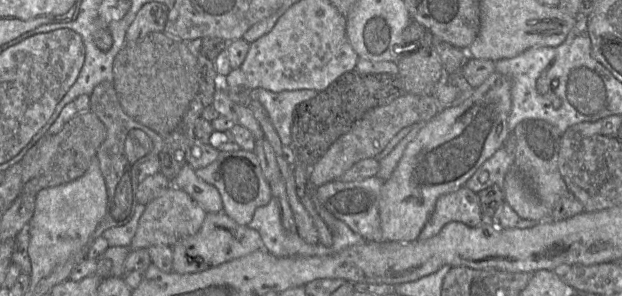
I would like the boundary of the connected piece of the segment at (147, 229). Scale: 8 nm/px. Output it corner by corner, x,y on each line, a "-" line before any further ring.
171,184
159,197
145,205
145,210
139,220
136,233
129,246
109,247
100,258
111,260
114,277
124,277
124,262
131,251
149,248
153,245
173,246
185,237
195,234
202,226
207,212
185,191

